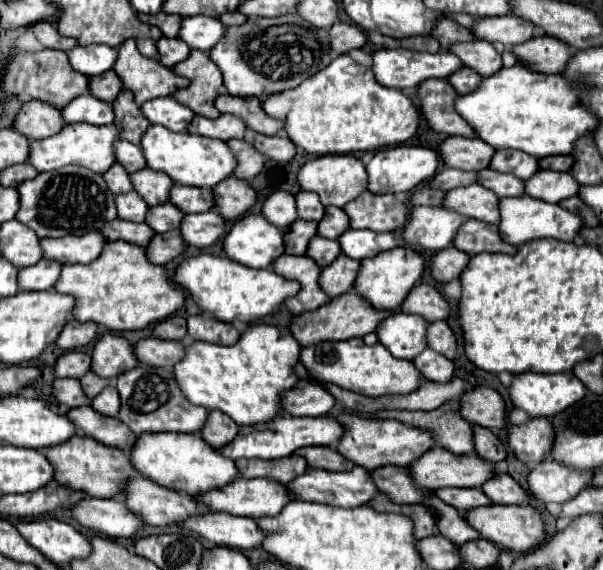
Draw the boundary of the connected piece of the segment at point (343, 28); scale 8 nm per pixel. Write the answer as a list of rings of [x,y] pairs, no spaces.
[[[334,23],[328,31],[330,35],[330,47],[336,55],[348,53],[350,49],[360,49],[366,43],[366,33],[352,23]]]

